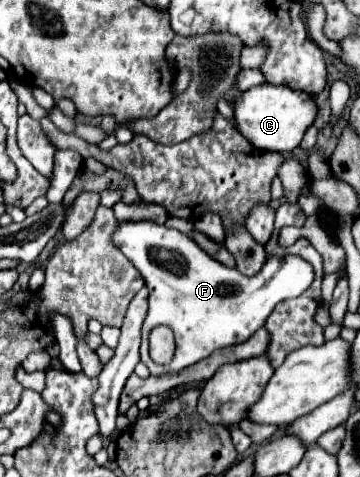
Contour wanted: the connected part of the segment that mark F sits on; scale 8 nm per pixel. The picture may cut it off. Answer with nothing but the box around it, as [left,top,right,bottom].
[111,221,315,375]

